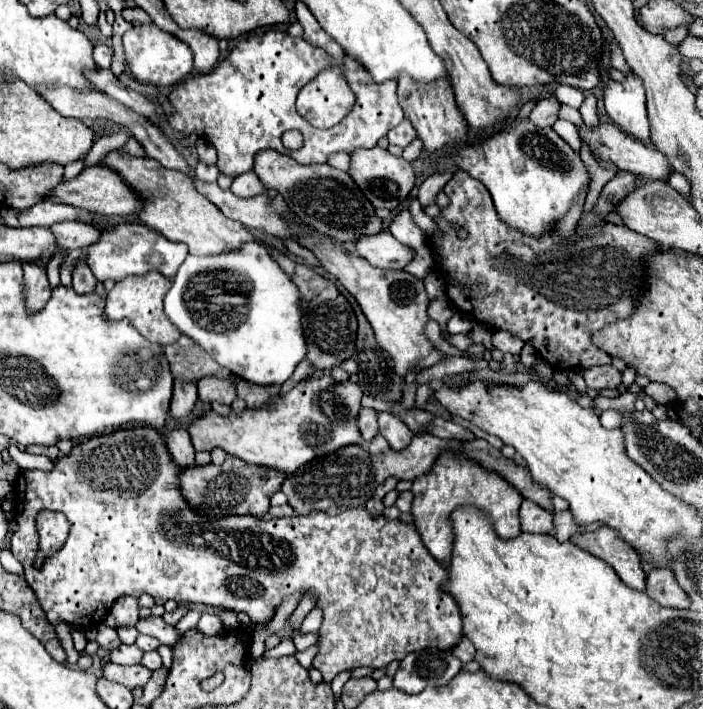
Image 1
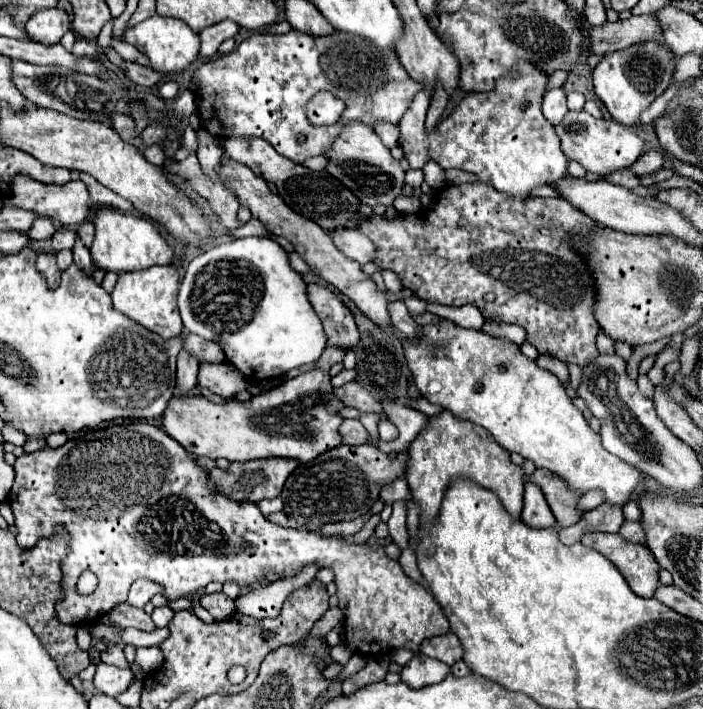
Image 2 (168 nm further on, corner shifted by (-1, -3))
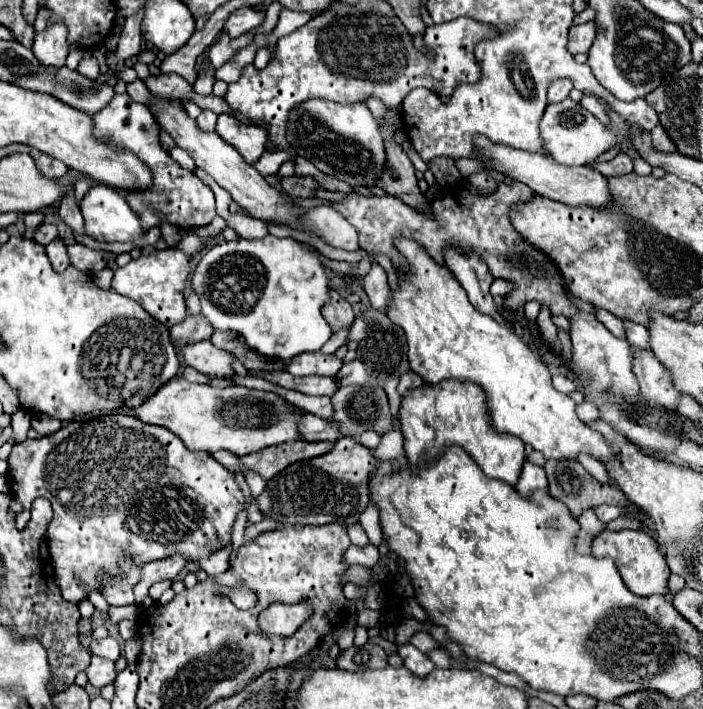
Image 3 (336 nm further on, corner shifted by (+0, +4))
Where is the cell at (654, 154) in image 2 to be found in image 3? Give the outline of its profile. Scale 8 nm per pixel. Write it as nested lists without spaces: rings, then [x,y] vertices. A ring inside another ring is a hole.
[[[655,126],[655,128],[651,130],[651,142],[653,142],[653,148],[655,148],[655,150],[667,152],[667,154],[669,154],[669,152],[675,152],[675,146],[673,146],[671,140],[667,138],[663,126]]]

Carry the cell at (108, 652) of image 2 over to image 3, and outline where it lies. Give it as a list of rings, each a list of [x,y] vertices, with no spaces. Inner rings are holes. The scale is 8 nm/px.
[[[109,636],[105,640],[93,640],[91,642],[91,652],[95,656],[103,656],[103,658],[109,658],[109,660],[115,662],[119,658],[119,654],[121,654],[121,648],[119,648],[117,640]]]

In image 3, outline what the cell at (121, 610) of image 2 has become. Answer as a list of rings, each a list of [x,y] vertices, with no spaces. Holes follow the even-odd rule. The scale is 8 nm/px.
[[[127,562],[127,566],[123,566],[125,576],[121,580],[111,580],[105,582],[105,588],[101,590],[103,598],[111,604],[111,606],[131,606],[135,604],[135,596],[133,596],[133,586],[139,578],[139,570],[141,566],[131,566]]]

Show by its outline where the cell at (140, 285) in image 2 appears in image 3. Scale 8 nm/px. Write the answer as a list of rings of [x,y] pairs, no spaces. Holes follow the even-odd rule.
[[[167,248],[167,250],[157,250],[149,256],[131,260],[127,266],[117,268],[111,288],[115,292],[119,292],[121,296],[135,300],[155,320],[159,320],[161,324],[171,328],[173,324],[183,322],[187,316],[185,300],[183,300],[187,276],[189,276],[189,258],[177,248]]]

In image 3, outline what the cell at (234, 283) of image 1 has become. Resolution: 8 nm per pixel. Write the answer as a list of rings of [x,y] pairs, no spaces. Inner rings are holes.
[[[267,234],[259,240],[239,238],[215,244],[201,256],[191,278],[191,288],[199,296],[201,314],[205,314],[205,320],[215,330],[233,330],[241,334],[251,350],[269,360],[291,360],[301,352],[315,352],[333,334],[321,316],[321,306],[329,302],[325,268],[313,252],[305,250],[293,238],[277,238]]]

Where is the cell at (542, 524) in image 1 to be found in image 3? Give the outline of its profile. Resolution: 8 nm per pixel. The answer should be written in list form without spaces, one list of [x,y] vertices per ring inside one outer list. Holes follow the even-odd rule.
[[[525,462],[523,464],[523,470],[521,470],[521,478],[515,486],[515,490],[521,494],[521,496],[531,496],[533,492],[537,490],[547,490],[547,476],[545,476],[545,470],[541,466],[535,466],[531,462]]]

